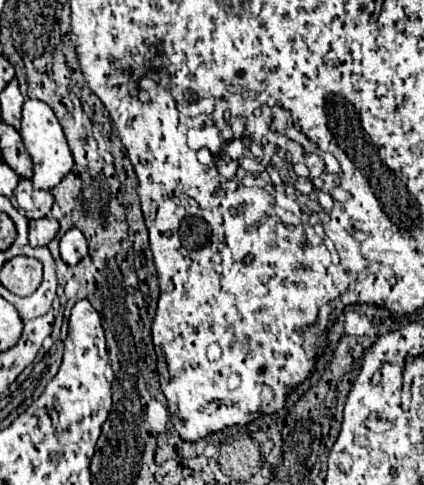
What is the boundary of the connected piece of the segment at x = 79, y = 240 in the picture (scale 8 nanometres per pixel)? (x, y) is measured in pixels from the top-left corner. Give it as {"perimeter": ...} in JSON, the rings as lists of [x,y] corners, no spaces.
{"perimeter":[[[75,226],[65,232],[59,246],[61,246],[61,258],[69,266],[77,264],[79,260],[83,260],[87,256],[87,240],[85,240],[83,232],[77,230]]]}

